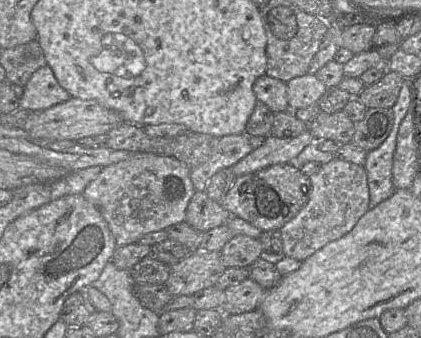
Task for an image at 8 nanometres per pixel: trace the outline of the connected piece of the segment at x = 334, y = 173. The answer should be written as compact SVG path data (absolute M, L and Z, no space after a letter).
M333 159L309 178L311 193L307 204L280 229L284 255L299 261L304 261L328 243L347 234L370 208L364 166Z

